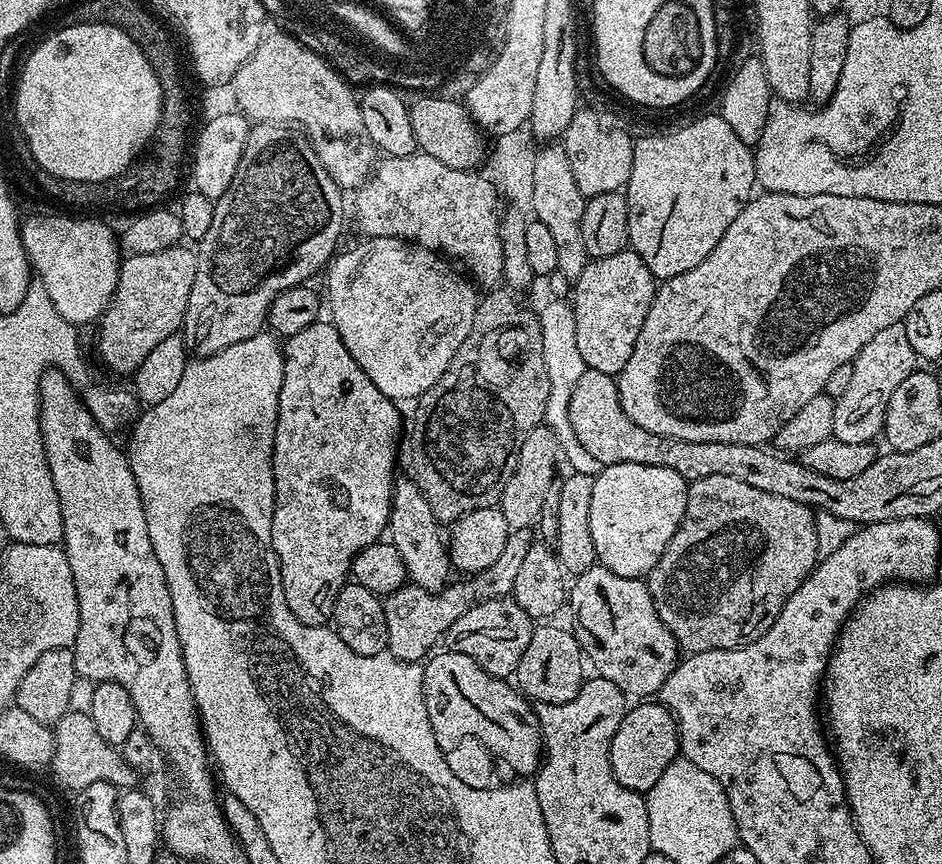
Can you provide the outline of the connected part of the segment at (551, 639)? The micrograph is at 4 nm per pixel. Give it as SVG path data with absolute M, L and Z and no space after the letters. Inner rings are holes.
M544 622L533 627L530 646L526 646L514 673L519 691L536 704L570 702L570 698L578 694L586 679L586 657L580 650L580 643L569 629L567 632L552 623L556 622Z

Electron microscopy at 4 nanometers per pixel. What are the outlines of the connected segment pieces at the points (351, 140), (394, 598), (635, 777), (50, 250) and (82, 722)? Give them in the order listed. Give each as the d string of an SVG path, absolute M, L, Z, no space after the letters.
M276 32L273 34L265 35L264 39L260 41L259 46L254 50L254 54L250 54L250 58L246 58L246 62L242 62L242 66L233 74L230 81L230 89L232 88L232 96L236 99L235 107L239 109L243 115L247 116L249 121L252 122L287 122L292 126L301 126L303 135L307 136L309 142L312 144L312 149L318 154L318 162L322 162L322 166L326 166L326 170L330 174L330 178L334 178L334 182L341 190L355 190L372 175L374 171L374 165L378 160L378 149L372 140L366 134L366 126L362 126L362 110L360 109L360 101L357 93L355 92L353 85L349 84L335 68L331 68L329 64L324 61L318 54L314 54L310 51L306 45L296 40L292 34L286 34Z
M515 529L509 535L506 546L502 546L502 554L498 558L498 562L494 562L494 566L490 566L484 572L475 573L471 578L461 579L464 580L461 584L452 582L440 592L431 592L408 582L397 592L391 592L389 596L383 597L386 634L388 635L387 651L400 660L423 661L437 647L435 644L441 643L448 627L458 618L462 618L462 614L466 614L466 610L487 600L511 597L522 561L526 558L533 542L534 536L529 529Z
M636 702L624 713L614 734L614 742L610 746L610 766L614 770L614 778L618 778L622 786L647 794L654 782L662 778L662 770L677 759L679 750L680 734L676 731L676 720L671 712L659 702Z
M34 214L21 221L20 240L33 273L60 317L83 326L103 315L117 288L122 263L117 235L115 238L104 223L92 218Z
M69 711L54 726L54 735L56 745L52 751L50 771L69 794L86 790L86 786L94 786L94 782L113 784L118 790L132 790L137 787L137 772L125 762L117 745L106 742L99 736L87 713Z

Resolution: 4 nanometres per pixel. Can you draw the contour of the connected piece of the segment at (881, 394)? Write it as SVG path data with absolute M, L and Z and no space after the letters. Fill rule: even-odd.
M903 323L886 326L886 330L878 330L878 334L874 334L874 338L870 338L870 342L862 346L862 350L851 365L850 382L846 385L846 390L840 396L835 397L832 435L842 442L872 442L877 439L875 436L879 437L884 431L886 406L890 406L890 397L894 395L894 390L898 390L902 378L910 378L910 374L918 368L918 357L910 346L910 338L906 335Z

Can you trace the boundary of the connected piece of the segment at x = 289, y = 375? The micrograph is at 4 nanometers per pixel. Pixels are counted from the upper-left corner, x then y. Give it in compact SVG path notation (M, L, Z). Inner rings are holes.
M331 322L311 324L299 334L287 337L282 351L284 377L272 447L276 487L272 545L280 563L282 590L286 590L286 602L294 618L318 628L331 621L336 599L349 579L356 555L385 535L393 481L398 476L396 439L400 436L400 412L394 401L366 378Z

